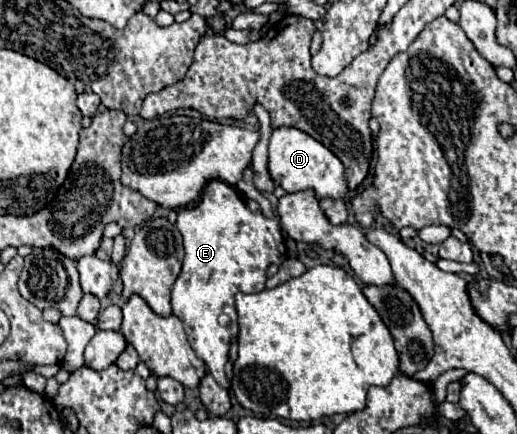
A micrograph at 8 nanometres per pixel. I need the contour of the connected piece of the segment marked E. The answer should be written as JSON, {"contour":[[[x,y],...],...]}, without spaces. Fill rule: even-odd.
{"contour":[[[211,181],[197,207],[193,209],[181,209],[177,217],[177,229],[183,235],[183,245],[185,245],[185,259],[183,259],[183,269],[181,275],[177,277],[171,293],[171,305],[173,313],[183,321],[187,339],[197,353],[199,359],[205,361],[209,367],[211,375],[215,377],[217,385],[229,387],[229,381],[225,377],[225,363],[229,355],[231,341],[237,339],[239,335],[239,323],[237,323],[237,309],[235,309],[235,293],[259,293],[265,289],[267,281],[267,267],[269,265],[281,265],[287,259],[287,247],[285,247],[285,237],[281,233],[281,221],[279,217],[265,217],[261,211],[251,211],[245,201],[239,197],[239,193],[223,183],[223,181]],[[227,313],[231,317],[229,327],[221,327],[217,323],[217,315]]]}

